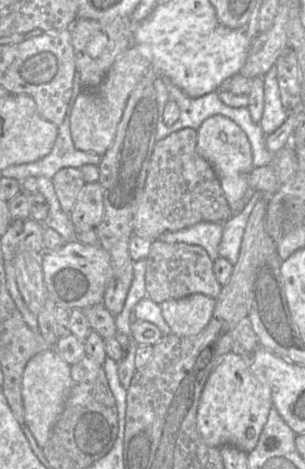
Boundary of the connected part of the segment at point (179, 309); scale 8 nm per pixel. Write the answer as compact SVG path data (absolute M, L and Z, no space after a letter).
M193 294L185 298L164 301L160 307L172 334L197 336L209 324L215 304L216 300L209 296Z

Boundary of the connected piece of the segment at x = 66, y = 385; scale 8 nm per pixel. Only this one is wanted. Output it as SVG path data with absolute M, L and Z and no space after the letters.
M54 348L35 355L26 365L22 378L24 419L41 448L49 441L52 430L63 412L71 390L71 365Z

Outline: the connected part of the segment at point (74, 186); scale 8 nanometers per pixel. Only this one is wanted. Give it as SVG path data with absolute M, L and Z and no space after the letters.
M80 168L60 169L52 178L52 183L61 209L70 214L86 184Z

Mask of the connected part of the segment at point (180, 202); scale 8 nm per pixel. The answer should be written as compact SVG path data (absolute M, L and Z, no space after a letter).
M183 128L181 130L169 134L161 140L156 141L148 169L143 194L138 202L137 209L134 215L133 235L154 241L157 240L159 236L165 232L178 231L202 221L224 223L233 215L232 210L230 209L230 206L221 187L220 181L213 167L208 161L206 161L196 152L197 138L197 130L193 128Z

